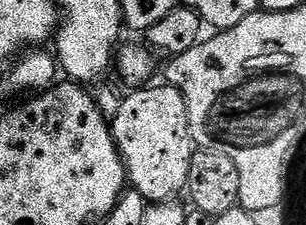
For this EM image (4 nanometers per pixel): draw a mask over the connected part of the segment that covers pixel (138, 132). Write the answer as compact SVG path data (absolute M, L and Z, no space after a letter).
M168 84L161 86L146 85L144 88L134 89L121 102L117 115L112 115L111 129L117 151L125 162L127 182L132 189L144 196L146 202L168 202L178 197L177 193L184 191L189 184L191 160L193 159L194 144L191 136L191 124L187 116L187 100Z

